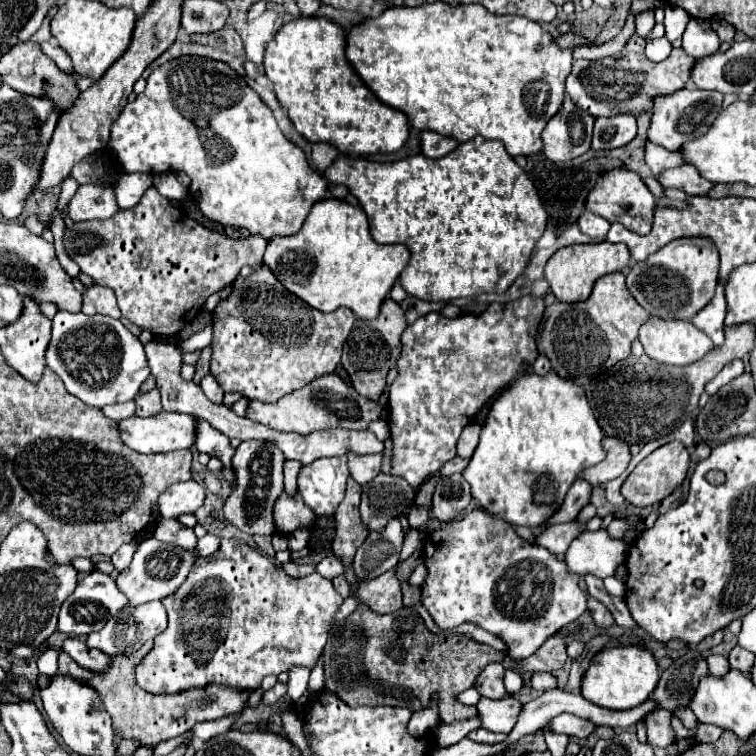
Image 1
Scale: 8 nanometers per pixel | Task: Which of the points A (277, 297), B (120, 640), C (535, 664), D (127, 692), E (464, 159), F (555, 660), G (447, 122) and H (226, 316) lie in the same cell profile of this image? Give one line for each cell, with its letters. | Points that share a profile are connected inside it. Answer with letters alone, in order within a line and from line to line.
A H
B
C F
D
E
G

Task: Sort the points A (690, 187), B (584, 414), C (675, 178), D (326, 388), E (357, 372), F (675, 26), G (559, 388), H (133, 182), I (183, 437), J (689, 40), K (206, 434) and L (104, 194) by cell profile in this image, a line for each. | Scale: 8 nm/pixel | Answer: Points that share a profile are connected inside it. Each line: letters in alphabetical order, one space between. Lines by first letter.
A C
B G
D
E
F
H
I
J
K
L

